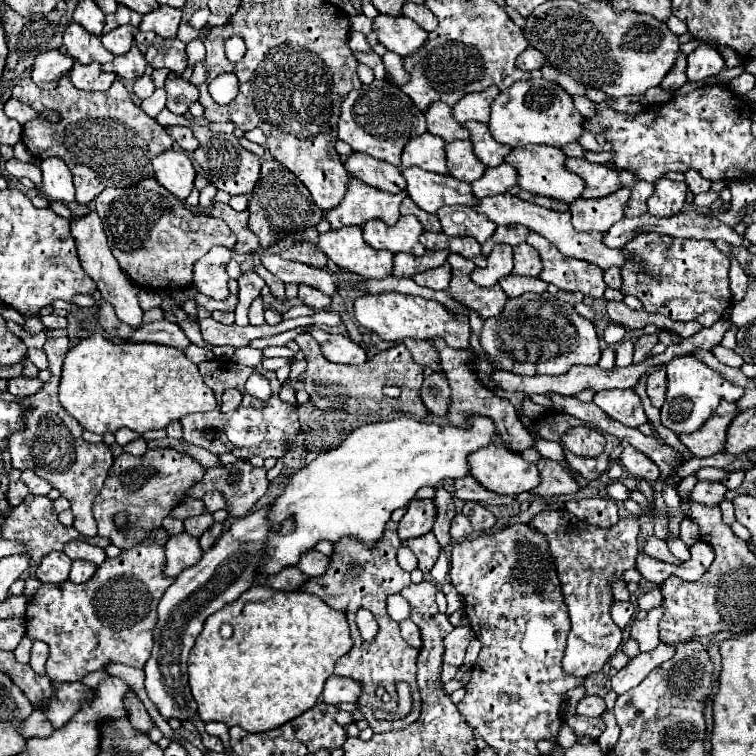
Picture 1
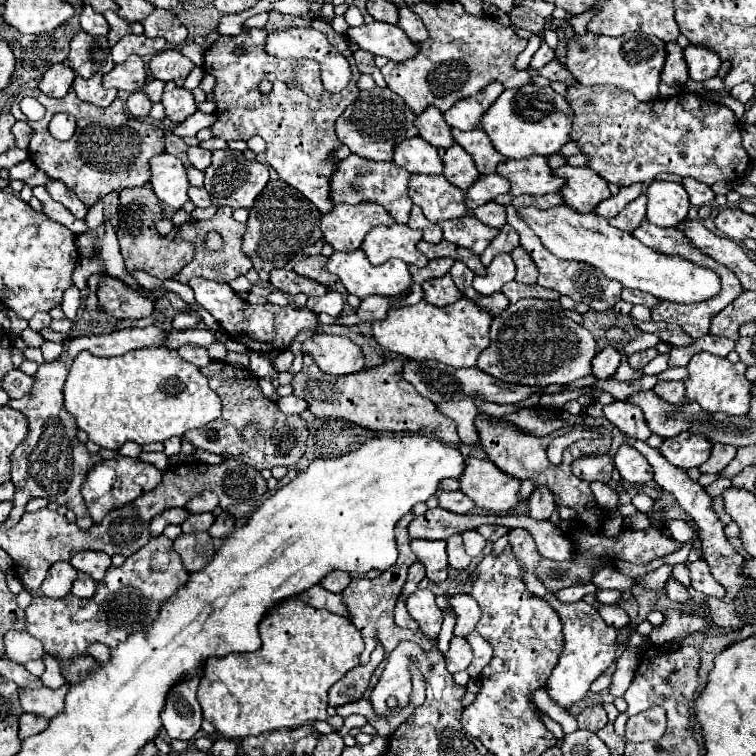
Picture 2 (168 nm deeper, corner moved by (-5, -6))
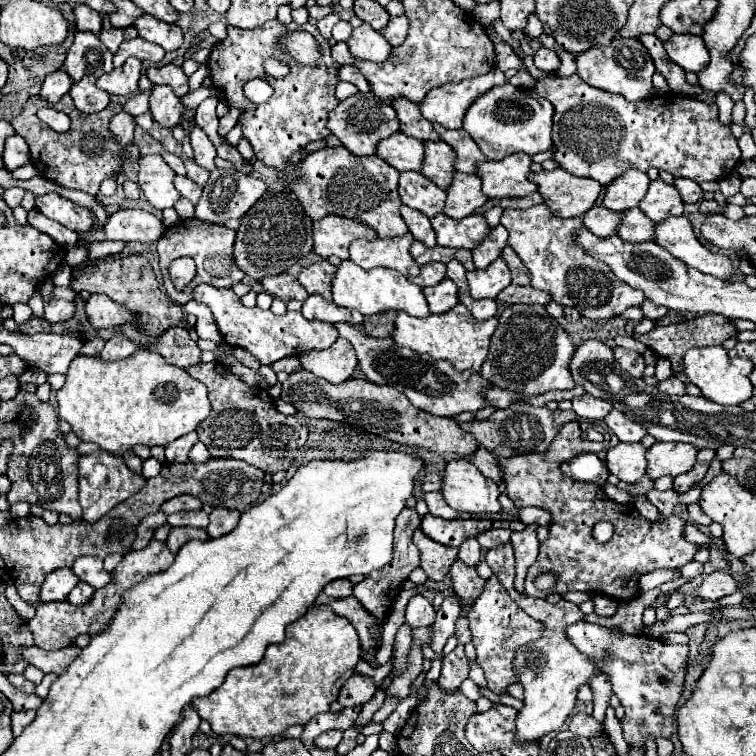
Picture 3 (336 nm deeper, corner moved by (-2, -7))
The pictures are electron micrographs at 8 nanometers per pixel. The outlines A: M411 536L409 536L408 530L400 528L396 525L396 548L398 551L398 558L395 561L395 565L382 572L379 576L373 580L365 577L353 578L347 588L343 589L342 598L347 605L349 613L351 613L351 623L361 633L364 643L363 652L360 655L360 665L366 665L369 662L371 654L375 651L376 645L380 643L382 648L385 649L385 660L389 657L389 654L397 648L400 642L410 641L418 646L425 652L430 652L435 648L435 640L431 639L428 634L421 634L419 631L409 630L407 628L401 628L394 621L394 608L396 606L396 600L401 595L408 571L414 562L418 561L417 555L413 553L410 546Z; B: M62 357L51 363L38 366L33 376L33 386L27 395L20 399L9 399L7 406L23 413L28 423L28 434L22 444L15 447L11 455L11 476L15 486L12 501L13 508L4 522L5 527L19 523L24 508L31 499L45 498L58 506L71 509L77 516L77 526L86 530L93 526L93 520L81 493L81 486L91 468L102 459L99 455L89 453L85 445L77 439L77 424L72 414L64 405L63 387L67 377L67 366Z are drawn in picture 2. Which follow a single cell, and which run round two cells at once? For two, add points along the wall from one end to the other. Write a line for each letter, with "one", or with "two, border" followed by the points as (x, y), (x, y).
A: one
B: one

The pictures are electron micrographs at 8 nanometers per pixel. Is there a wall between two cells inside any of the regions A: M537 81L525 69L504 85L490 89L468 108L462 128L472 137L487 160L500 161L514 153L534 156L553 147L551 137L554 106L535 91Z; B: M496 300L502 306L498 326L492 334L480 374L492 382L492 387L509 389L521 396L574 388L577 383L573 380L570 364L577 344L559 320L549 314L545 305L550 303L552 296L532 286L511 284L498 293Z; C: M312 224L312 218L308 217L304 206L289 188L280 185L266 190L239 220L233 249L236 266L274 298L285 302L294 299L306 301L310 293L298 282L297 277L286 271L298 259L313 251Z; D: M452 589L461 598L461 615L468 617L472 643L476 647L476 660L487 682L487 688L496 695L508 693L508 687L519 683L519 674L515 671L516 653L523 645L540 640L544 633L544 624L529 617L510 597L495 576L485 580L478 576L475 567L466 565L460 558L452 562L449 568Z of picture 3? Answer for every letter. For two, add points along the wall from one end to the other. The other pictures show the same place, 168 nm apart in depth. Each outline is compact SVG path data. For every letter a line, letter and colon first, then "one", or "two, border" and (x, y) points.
A: two, border (508, 80), (515, 86), (534, 90)
B: two, border (544, 306), (537, 303), (515, 303), (502, 307)
C: two, border (285, 272), (264, 276), (258, 283)
D: two, border (485, 580), (482, 590), (468, 607), (466, 615)

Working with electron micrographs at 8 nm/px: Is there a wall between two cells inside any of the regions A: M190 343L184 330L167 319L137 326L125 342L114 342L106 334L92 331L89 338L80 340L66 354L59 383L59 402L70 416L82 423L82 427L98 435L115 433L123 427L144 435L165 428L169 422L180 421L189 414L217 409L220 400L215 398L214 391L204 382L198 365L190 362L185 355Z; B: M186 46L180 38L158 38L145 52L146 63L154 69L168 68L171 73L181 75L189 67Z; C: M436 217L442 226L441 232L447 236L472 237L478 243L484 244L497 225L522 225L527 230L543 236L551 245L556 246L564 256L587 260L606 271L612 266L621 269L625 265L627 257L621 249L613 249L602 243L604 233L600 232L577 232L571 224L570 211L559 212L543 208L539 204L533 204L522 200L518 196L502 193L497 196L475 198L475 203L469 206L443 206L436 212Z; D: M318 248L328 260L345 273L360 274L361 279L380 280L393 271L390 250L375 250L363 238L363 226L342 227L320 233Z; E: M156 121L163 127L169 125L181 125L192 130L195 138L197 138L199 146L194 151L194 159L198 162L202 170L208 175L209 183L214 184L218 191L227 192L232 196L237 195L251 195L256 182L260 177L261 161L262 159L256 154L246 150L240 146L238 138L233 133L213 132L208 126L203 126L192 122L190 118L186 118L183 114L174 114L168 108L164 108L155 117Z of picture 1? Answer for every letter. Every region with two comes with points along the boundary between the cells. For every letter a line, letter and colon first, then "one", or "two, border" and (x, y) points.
A: two, border (126, 340), (162, 343), (184, 351)
B: one
C: two, border (468, 207), (482, 213), (496, 225)
D: one
E: one

